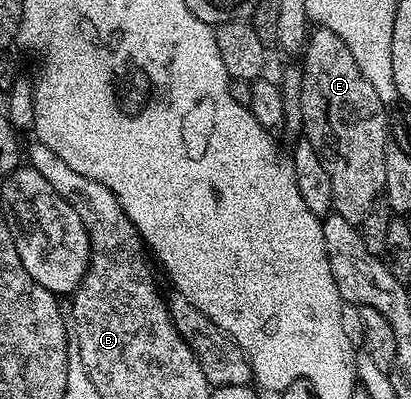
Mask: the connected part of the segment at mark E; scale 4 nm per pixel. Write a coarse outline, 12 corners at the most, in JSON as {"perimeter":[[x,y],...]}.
{"perimeter":[[316,27],[301,59],[302,135],[334,215],[383,196],[388,109],[347,43]]}

